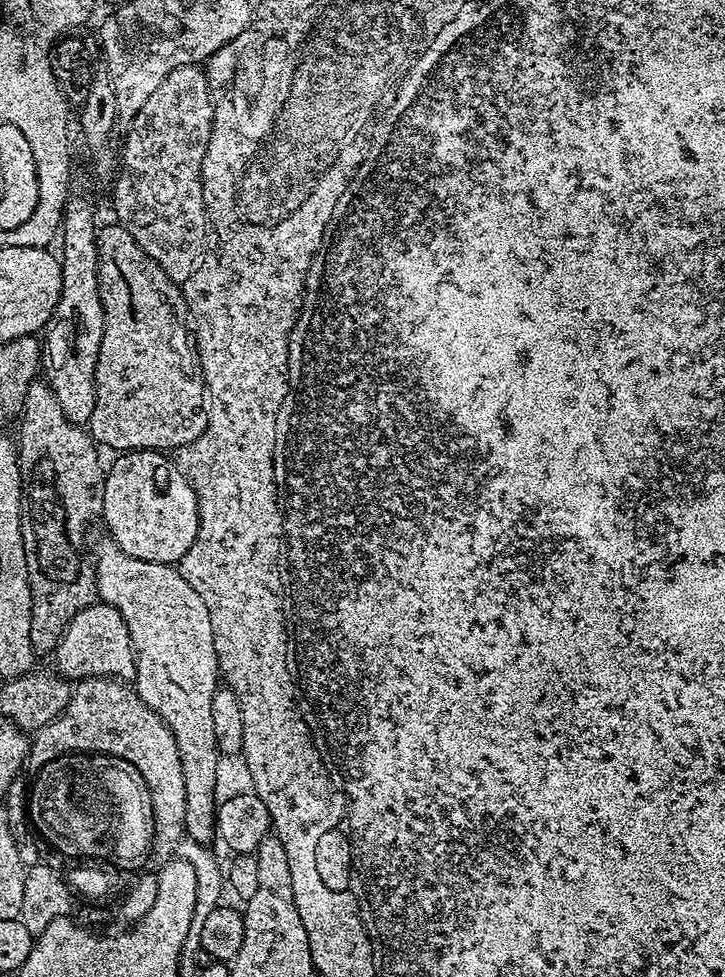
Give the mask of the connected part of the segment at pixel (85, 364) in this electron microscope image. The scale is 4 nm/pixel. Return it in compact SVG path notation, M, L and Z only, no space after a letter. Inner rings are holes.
M42 336L42 376L54 390L54 398L58 398L58 406L73 424L87 425L94 414L96 401L96 367L98 366L98 350L102 340L94 340L94 336Z

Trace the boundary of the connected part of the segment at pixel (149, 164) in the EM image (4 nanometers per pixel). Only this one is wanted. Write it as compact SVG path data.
M187 64L181 68L176 68L170 74L166 74L166 82L162 82L162 86L158 86L158 90L154 90L154 94L150 94L146 106L142 106L142 110L138 110L138 114L132 119L132 123L127 125L128 137L124 140L124 148L122 144L122 159L118 164L118 175L115 177L115 180L117 179L116 189L112 192L112 204L116 207L115 219L126 230L130 230L130 238L134 238L134 242L138 242L138 246L142 246L142 250L146 250L146 254L150 254L150 258L154 258L154 262L158 262L158 266L162 266L162 270L166 270L166 274L172 279L172 283L181 286L188 281L190 274L194 274L196 267L205 259L204 247L208 244L208 236L210 240L208 211L206 210L204 187L202 186L202 162L206 158L206 150L210 146L212 124L215 120L216 106L208 85L207 71L200 64Z

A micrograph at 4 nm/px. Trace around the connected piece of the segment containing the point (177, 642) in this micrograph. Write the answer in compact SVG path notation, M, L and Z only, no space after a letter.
M108 534L94 548L96 594L114 606L126 622L132 649L136 651L136 693L166 722L182 758L186 782L185 830L189 840L211 845L217 835L216 779L220 776L221 753L214 738L214 694L222 680L214 650L210 610L198 598L198 590L182 578L171 564L149 564L126 554Z

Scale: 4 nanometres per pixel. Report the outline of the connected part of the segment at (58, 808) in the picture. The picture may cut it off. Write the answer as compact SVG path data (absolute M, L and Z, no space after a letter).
M65 754L57 755L49 764L40 768L36 781L30 784L27 793L28 818L39 839L45 845L57 848L64 856L87 858L94 851L96 842L100 850L108 856L113 869L132 872L140 868L153 855L155 838L154 810L148 804L150 790L144 786L145 779L136 766L129 767L125 760L121 763L108 763L107 758L95 761L69 759Z

